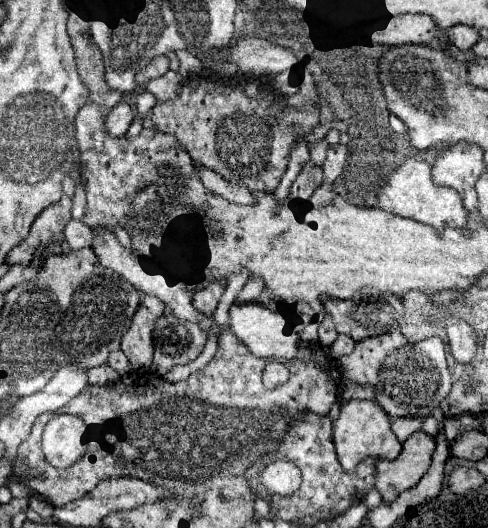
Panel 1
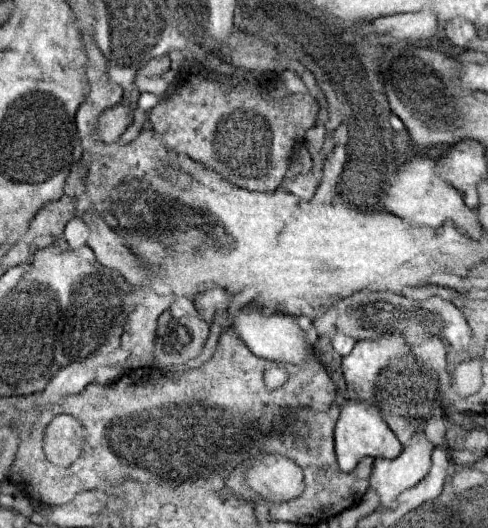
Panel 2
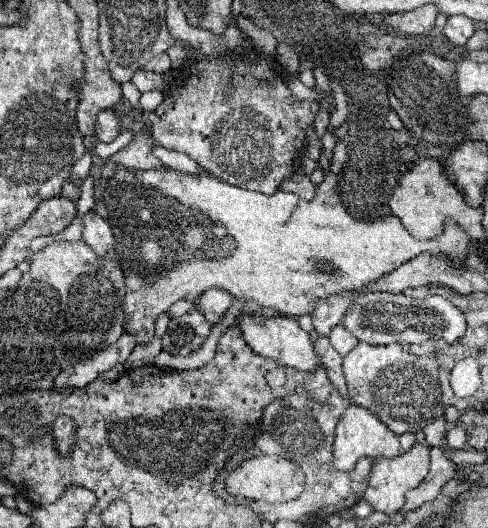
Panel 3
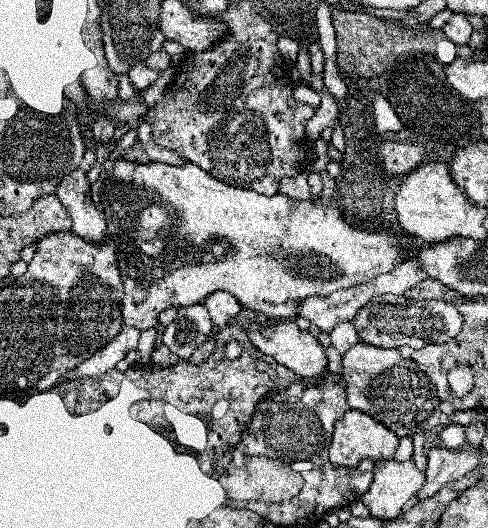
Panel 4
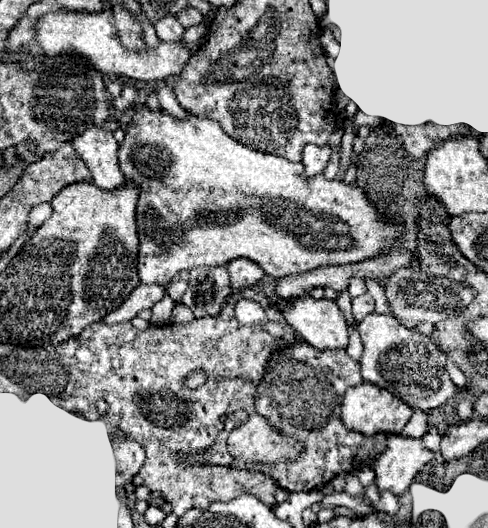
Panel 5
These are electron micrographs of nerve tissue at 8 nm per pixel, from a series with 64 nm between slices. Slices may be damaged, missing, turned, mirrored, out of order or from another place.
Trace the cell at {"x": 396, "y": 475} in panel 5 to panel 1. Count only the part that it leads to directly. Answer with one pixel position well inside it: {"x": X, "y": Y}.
{"x": 400, "y": 475}

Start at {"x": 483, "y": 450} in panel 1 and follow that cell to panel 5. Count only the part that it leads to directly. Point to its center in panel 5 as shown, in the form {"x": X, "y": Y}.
{"x": 484, "y": 407}

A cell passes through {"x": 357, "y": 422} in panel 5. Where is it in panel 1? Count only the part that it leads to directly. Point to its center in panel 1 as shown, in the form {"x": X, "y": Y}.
{"x": 363, "y": 431}

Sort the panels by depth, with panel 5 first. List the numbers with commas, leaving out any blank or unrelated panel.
5, 4, 3, 2, 1

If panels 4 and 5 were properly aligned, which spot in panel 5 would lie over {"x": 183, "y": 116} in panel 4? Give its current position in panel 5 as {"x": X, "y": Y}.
{"x": 211, "y": 78}

